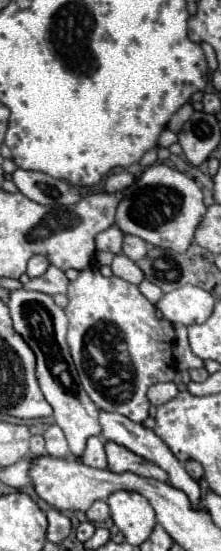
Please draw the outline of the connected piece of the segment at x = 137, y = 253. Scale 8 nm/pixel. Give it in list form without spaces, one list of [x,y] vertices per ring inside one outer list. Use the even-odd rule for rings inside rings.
[[[125,235],[123,237],[123,255],[127,255],[131,261],[143,259],[143,255],[147,255],[145,241],[135,235]]]

